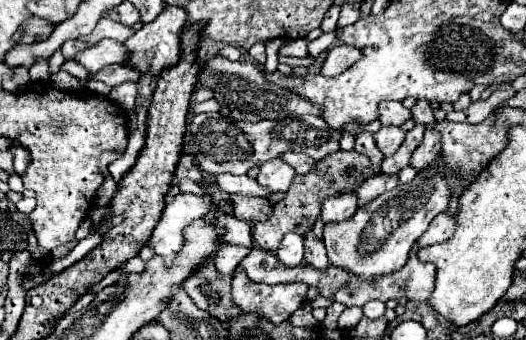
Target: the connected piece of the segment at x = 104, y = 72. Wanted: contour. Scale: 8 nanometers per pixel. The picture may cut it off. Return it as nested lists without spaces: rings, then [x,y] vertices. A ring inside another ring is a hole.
[[[116,64],[116,66],[104,66],[100,72],[90,74],[89,80],[100,80],[110,88],[116,88],[124,82],[136,82],[140,78],[140,72],[126,66],[126,64]]]

